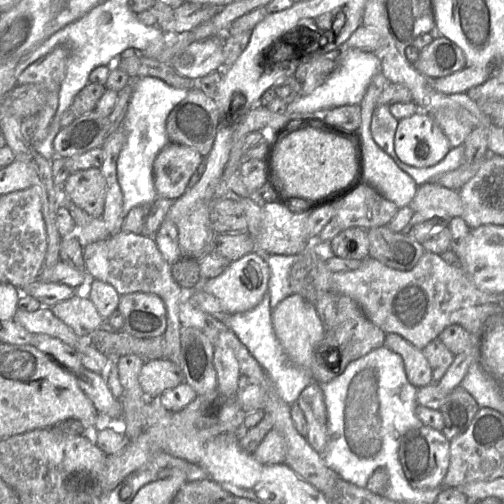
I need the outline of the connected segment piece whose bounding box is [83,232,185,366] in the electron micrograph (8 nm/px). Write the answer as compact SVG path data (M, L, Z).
M116 233L106 239L84 247L84 262L89 279L97 279L113 286L118 294L134 292L151 293L159 296L167 311L166 358L181 366L179 304L185 297L171 274L171 264L161 255L153 237L133 233Z

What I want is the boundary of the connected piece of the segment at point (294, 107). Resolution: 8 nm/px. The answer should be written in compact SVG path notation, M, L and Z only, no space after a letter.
M340 49L340 59L336 69L328 76L325 82L311 94L286 105L287 113L320 113L344 105L359 105L372 78L381 71L381 60L373 52L359 49Z

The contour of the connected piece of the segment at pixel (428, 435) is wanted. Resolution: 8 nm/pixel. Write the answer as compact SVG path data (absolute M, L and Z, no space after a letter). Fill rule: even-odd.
M423 425L408 431L400 441L399 460L404 474L415 489L433 489L443 486L450 464L450 441L441 431Z

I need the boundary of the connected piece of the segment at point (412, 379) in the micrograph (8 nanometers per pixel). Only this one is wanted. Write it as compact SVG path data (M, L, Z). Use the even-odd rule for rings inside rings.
M395 333L386 334L384 346L402 357L408 381L413 386L421 388L433 383L432 370L423 350Z

